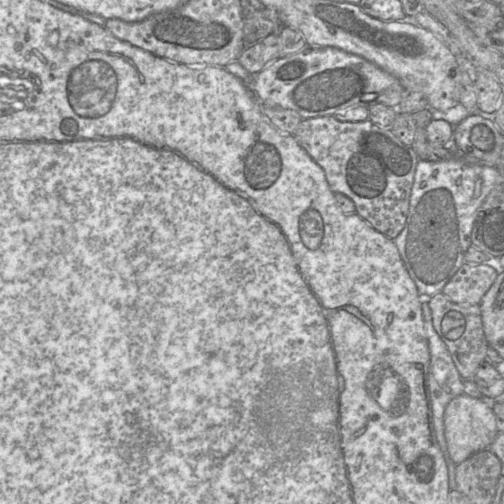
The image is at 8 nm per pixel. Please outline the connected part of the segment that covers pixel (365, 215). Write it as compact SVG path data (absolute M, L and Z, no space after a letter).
M333 115L319 116L303 119L294 133L294 137L299 145L308 153L308 155L324 170L325 177L331 190L334 193L341 193L350 198L356 207L356 214L371 225L376 231L380 232L389 239L395 239L403 230L409 210L410 195L414 181L414 175L418 161L418 155L411 146L406 146L392 132L391 127L382 127L373 123L370 119L359 122L342 122Z

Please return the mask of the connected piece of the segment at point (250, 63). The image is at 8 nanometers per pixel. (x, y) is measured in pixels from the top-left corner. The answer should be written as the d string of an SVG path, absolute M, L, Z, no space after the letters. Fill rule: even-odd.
M274 33L246 46L237 61L248 73L256 75L279 57L278 34Z

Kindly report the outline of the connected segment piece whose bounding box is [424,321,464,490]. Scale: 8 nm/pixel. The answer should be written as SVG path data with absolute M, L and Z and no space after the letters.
M424 321L424 326L430 351L430 366L428 374L428 397L430 411L433 418L433 429L436 434L436 438L440 445L440 448L446 456L446 464L448 466L449 472L449 488L450 490L456 490L456 480L455 480L456 464L451 460L447 453L447 443L444 435L444 412L446 406L452 399L464 393L463 389L464 380L461 378L461 375L459 374L445 343L442 341L442 339L435 331L433 324Z

